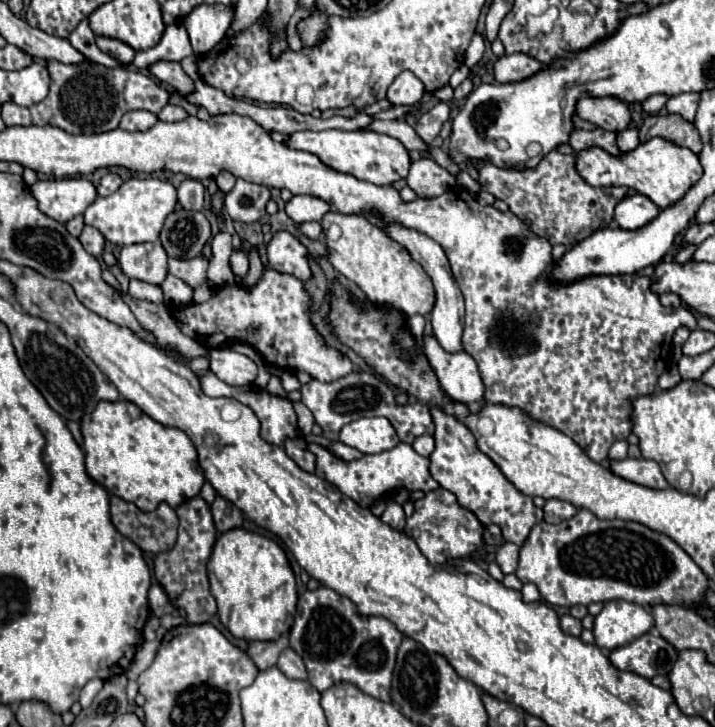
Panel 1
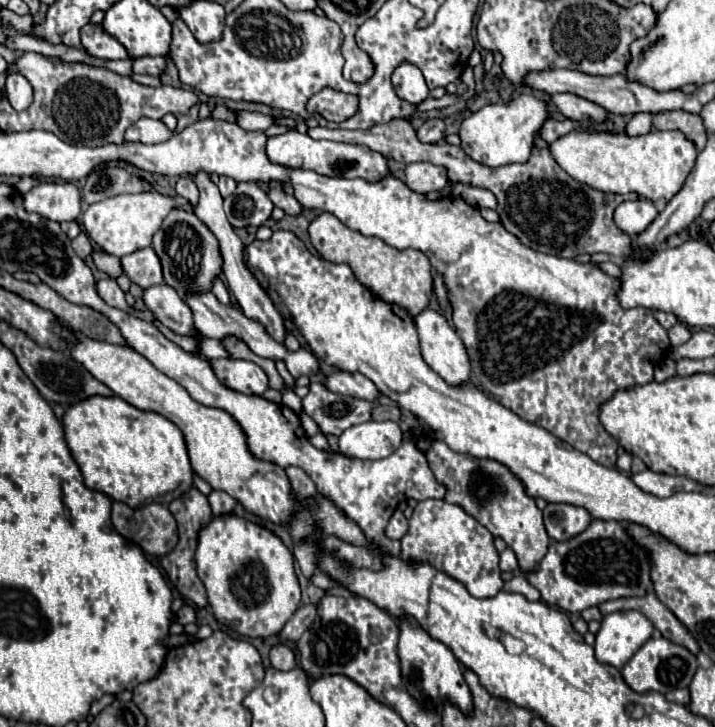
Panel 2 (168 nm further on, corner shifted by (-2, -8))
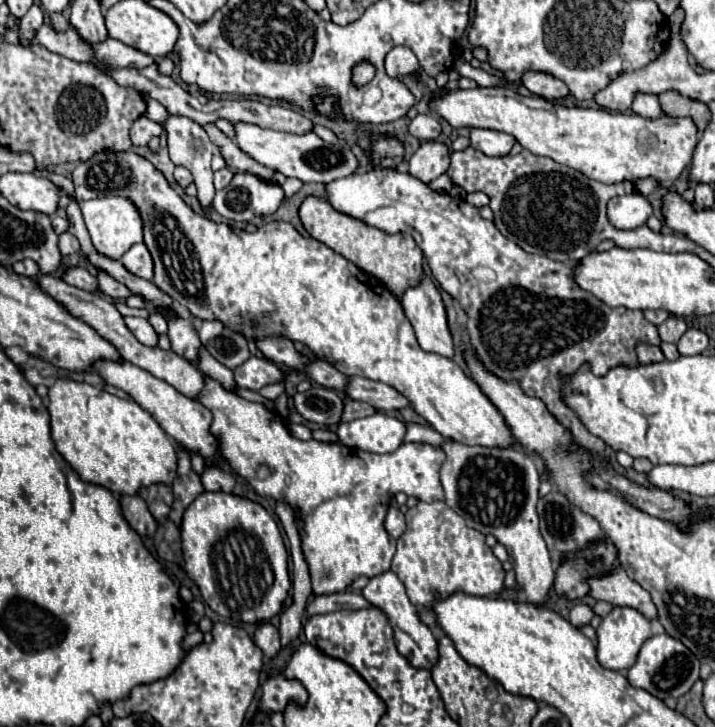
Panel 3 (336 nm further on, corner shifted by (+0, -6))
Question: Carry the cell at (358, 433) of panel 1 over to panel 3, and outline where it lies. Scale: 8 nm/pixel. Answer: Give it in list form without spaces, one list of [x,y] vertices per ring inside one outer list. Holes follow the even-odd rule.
[[[375,412],[367,418],[359,418],[337,426],[339,442],[349,448],[359,448],[365,452],[395,452],[403,444],[405,424],[385,412]]]

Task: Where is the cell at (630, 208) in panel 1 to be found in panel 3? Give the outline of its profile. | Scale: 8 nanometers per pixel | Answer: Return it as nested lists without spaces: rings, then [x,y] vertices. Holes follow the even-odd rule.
[[[641,194],[617,196],[607,202],[609,222],[621,230],[633,230],[643,226],[651,214],[651,204]]]

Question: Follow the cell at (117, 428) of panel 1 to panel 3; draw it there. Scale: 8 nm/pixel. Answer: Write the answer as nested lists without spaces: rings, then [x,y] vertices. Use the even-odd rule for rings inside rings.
[[[57,378],[49,388],[49,416],[51,416],[51,438],[59,454],[71,464],[71,468],[85,482],[105,486],[111,492],[119,494],[137,494],[139,488],[163,482],[171,484],[177,476],[177,450],[175,442],[165,434],[165,430],[145,412],[137,402],[117,398],[101,388],[95,388],[87,382],[75,382],[69,378]]]

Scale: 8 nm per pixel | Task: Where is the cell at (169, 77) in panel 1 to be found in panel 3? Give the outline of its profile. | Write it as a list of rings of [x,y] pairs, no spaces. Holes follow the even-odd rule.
[[[107,38],[99,44],[91,44],[91,48],[95,48],[95,56],[99,56],[99,60],[107,60],[111,68],[145,68],[153,64],[151,56],[115,38]]]

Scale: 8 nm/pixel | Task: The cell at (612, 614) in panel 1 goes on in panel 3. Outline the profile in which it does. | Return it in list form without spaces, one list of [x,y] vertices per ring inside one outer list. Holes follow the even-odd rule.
[[[613,608],[597,628],[597,658],[599,664],[603,664],[609,670],[629,670],[639,654],[639,648],[647,638],[651,638],[651,626],[649,620],[633,610],[633,608]]]

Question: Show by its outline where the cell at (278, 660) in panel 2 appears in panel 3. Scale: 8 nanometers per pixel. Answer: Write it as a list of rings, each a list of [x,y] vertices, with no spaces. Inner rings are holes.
[[[203,490],[185,510],[181,520],[181,550],[185,572],[199,586],[203,600],[213,612],[233,622],[265,622],[255,630],[255,644],[267,658],[281,650],[279,630],[267,622],[281,612],[291,588],[287,550],[277,522],[257,502],[227,492]]]

